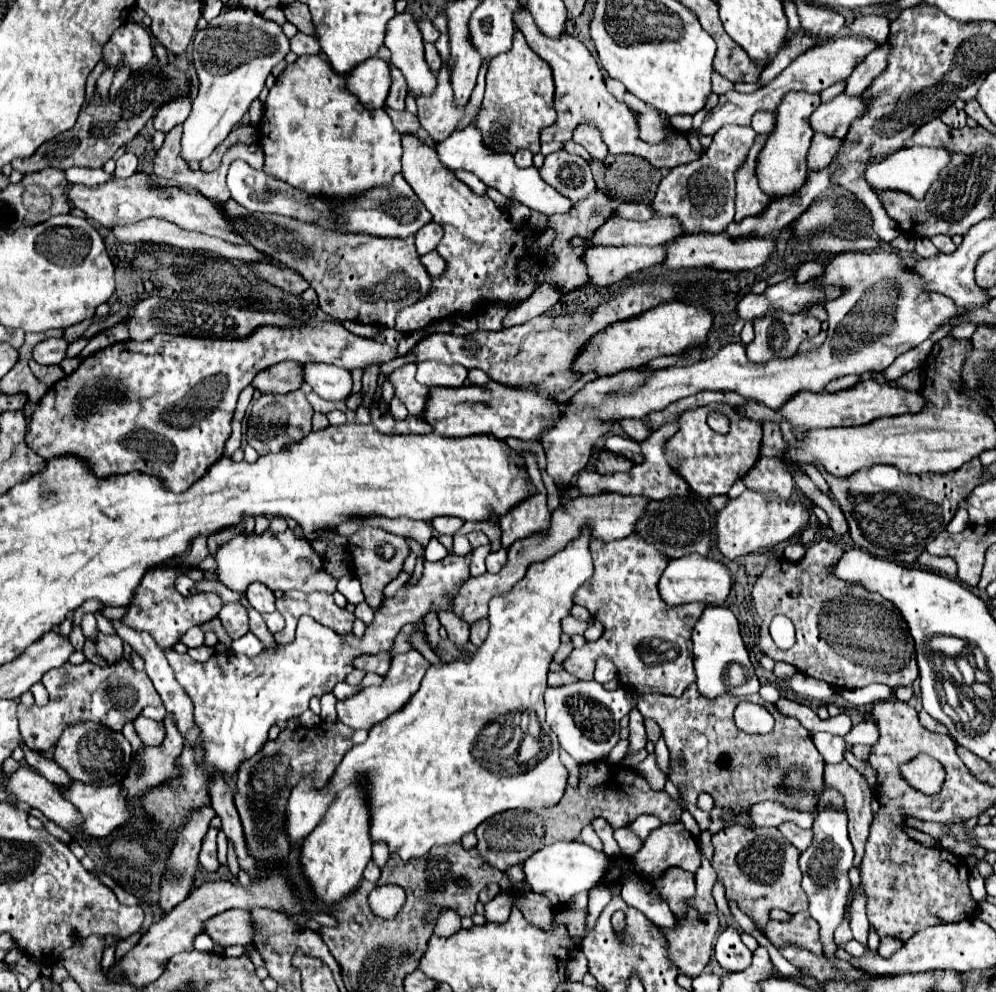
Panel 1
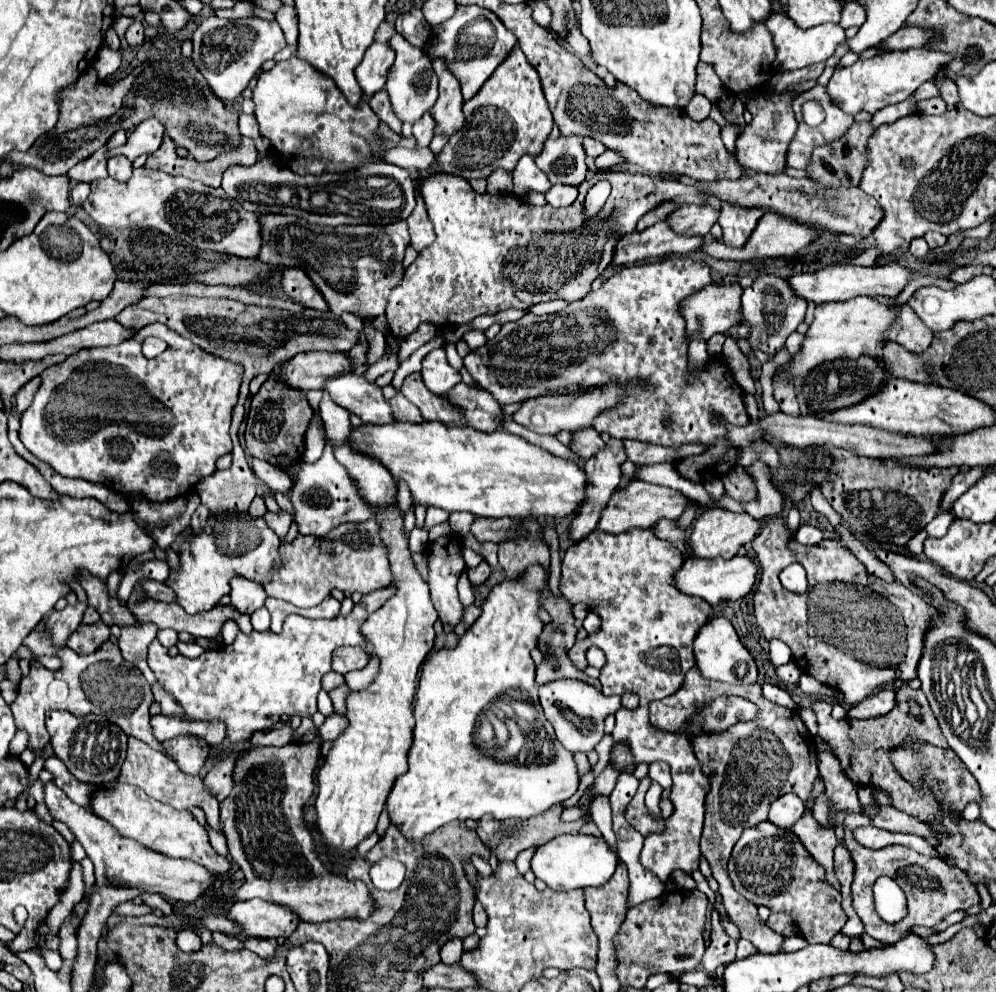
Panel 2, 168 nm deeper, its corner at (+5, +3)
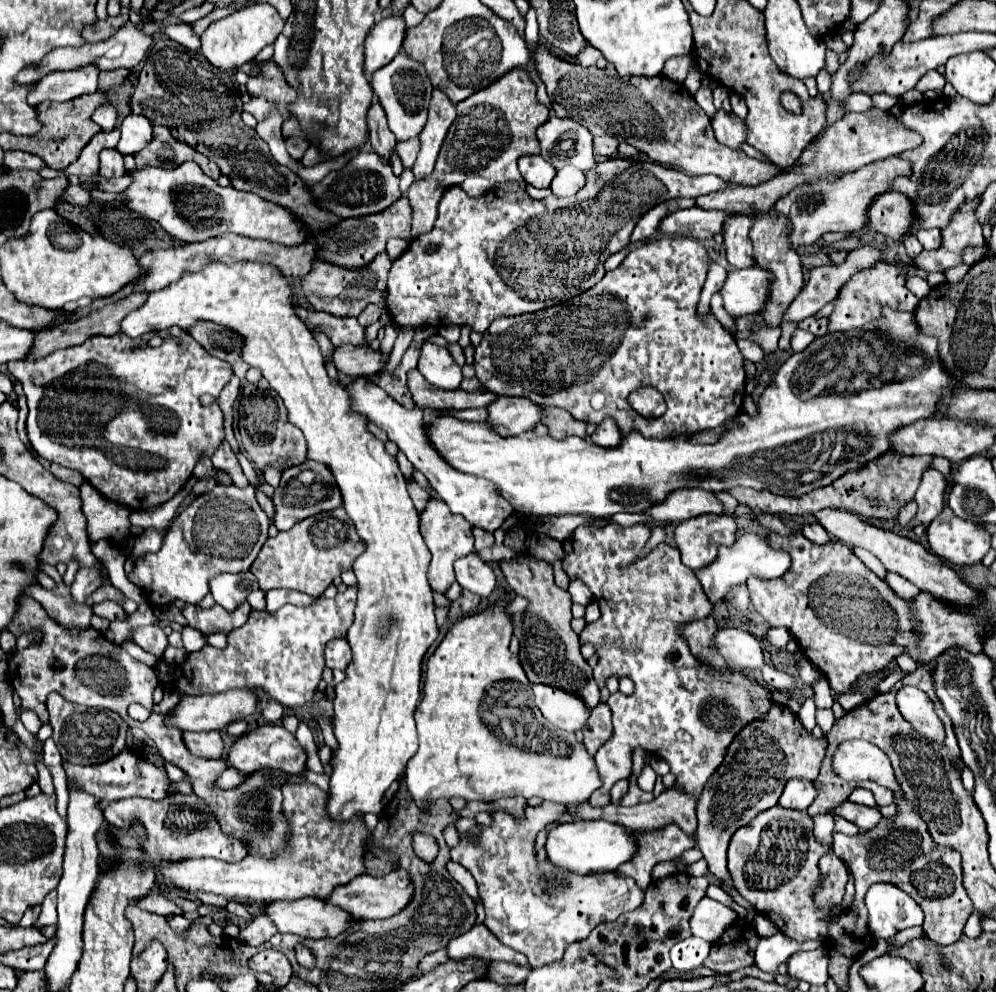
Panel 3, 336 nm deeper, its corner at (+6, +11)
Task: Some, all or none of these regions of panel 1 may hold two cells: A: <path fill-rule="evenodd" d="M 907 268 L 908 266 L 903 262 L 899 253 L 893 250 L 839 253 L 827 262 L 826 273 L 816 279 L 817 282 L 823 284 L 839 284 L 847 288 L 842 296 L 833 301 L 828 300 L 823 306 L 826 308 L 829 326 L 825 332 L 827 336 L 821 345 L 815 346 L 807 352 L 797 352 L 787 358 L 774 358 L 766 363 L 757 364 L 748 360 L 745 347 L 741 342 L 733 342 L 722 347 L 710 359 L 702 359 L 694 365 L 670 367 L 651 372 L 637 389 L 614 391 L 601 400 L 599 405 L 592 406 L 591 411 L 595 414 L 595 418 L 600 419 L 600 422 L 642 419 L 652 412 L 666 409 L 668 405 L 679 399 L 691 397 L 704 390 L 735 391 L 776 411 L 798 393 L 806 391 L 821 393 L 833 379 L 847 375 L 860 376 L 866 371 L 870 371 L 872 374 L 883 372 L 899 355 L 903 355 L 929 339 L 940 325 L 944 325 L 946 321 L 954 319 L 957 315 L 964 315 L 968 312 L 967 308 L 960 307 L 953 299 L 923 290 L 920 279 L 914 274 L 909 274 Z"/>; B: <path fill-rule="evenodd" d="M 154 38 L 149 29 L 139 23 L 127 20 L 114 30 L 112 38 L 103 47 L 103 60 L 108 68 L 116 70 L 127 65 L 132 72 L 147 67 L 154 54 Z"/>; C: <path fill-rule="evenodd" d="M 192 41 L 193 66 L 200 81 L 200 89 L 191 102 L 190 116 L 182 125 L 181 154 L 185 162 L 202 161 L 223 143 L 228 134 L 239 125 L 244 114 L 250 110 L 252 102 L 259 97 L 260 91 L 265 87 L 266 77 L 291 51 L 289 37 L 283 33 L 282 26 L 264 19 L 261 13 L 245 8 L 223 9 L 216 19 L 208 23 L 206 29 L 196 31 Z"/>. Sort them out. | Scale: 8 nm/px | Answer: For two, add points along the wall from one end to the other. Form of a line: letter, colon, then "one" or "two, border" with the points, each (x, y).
A: one
B: one
C: one

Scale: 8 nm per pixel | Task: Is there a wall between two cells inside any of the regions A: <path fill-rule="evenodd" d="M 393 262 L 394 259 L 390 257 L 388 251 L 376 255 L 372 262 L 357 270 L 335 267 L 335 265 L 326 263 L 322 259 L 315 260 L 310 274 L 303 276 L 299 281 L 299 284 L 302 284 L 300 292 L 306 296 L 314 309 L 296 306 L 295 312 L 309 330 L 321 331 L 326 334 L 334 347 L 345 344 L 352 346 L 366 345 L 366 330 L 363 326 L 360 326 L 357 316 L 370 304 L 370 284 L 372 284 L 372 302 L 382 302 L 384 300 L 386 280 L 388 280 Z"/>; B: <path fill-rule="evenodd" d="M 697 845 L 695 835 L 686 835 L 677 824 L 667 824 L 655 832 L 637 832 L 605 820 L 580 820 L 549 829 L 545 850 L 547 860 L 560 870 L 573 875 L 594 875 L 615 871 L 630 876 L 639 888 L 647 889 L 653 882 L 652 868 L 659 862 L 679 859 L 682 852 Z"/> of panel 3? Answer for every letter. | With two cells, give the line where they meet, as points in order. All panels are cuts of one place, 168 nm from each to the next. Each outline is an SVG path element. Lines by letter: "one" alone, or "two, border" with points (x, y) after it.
A: two, border (314, 309), (339, 317), (356, 317)
B: two, border (635, 831), (635, 839), (638, 844), (637, 850), (628, 861), (615, 871)

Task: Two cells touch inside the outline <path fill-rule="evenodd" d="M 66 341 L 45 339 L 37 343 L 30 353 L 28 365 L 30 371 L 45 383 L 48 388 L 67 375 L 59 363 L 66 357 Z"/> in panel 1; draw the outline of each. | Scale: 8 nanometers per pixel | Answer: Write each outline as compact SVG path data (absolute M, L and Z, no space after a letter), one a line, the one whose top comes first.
M45 339L37 343L30 353L31 359L41 366L58 365L66 357L66 341Z
M31 357L28 360L28 365L30 367L30 371L36 375L37 379L40 379L43 383L45 383L48 388L52 387L56 381L60 381L62 377L66 377L67 375L64 373L64 370L60 365L49 365L49 366L41 366L36 363Z

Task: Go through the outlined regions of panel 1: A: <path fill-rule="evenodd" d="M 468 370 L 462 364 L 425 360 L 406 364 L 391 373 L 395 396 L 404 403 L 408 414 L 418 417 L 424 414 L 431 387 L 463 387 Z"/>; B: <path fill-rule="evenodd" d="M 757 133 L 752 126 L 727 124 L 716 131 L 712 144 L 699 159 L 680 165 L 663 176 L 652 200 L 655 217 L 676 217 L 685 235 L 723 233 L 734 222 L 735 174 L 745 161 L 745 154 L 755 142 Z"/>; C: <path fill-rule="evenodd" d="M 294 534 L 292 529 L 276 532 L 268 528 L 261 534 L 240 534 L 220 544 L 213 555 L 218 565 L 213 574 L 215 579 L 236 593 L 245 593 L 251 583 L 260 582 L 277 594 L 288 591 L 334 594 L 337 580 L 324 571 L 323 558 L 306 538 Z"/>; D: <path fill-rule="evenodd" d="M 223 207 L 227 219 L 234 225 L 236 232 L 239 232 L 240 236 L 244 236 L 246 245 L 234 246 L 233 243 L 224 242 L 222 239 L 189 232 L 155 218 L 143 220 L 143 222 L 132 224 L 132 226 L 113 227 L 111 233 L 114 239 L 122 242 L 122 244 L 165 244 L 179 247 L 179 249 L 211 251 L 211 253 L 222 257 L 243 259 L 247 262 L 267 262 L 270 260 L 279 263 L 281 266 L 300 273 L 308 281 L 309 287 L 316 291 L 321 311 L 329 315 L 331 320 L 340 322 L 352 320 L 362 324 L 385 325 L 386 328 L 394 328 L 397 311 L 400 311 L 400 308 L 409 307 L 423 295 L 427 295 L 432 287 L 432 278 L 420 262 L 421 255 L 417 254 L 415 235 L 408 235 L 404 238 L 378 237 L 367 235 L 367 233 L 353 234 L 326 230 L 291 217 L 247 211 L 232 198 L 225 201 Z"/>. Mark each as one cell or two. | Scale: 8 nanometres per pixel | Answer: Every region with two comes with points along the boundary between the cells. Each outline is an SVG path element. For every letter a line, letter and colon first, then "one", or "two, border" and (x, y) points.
A: two, border (417, 364), (415, 378), (418, 382), (429, 388)
B: one
C: one
D: two, border (247, 244), (249, 243), (254, 246), (269, 259)

